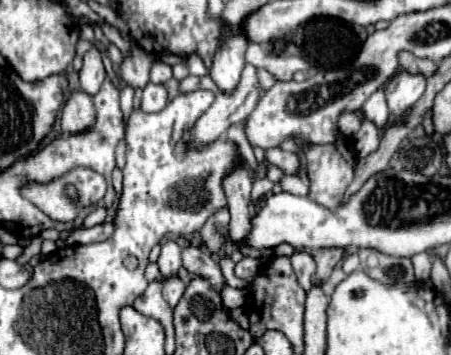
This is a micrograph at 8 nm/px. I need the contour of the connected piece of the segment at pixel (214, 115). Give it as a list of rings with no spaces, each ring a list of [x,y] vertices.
[[[245,65],[239,89],[235,89],[231,97],[223,97],[223,93],[217,93],[215,103],[199,117],[199,121],[191,129],[187,147],[203,149],[205,145],[211,145],[219,139],[227,139],[227,129],[231,125],[241,125],[249,117],[251,109],[255,109],[257,101],[259,81],[255,75],[255,67]]]

